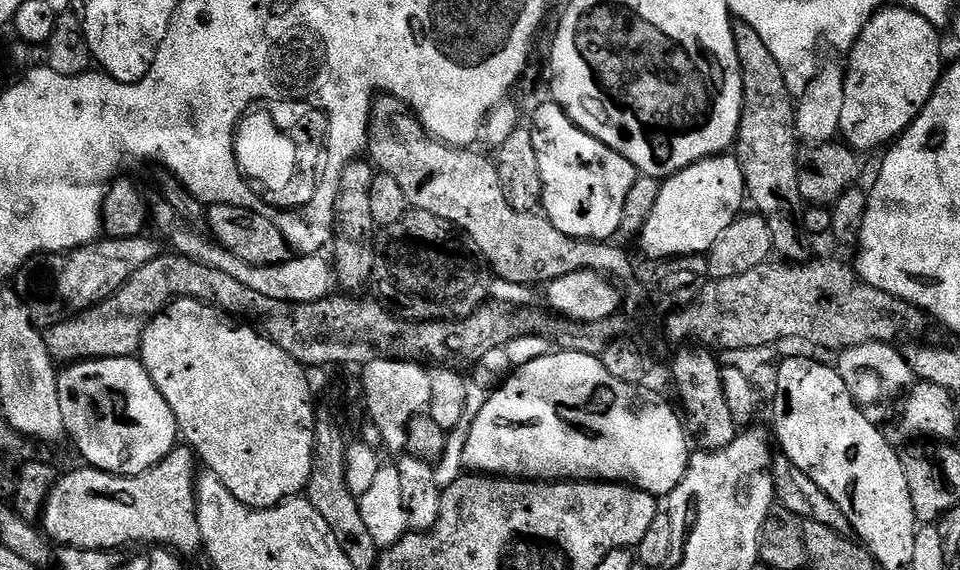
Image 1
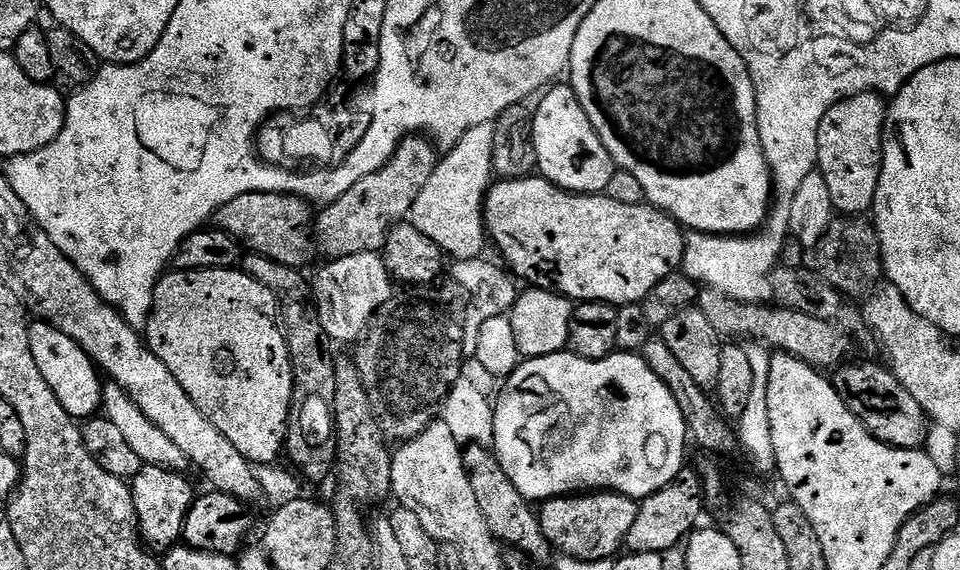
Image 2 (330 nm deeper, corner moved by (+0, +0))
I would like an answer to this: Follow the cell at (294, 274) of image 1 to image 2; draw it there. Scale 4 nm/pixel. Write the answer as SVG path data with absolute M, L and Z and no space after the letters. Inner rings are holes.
M367 252L350 254L341 260L328 260L325 268L314 276L314 299L322 330L329 341L351 345L363 336L370 318L392 296L394 281L388 275L383 255Z

